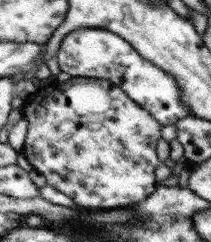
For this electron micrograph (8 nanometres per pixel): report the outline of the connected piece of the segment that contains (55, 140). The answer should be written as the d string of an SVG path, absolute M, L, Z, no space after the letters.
M71 77L63 83L55 80L43 87L39 87L33 96L25 100L21 110L23 112L23 119L28 122L28 130L25 144L20 153L29 160L34 171L46 178L47 184L69 196L75 204L81 204L81 206L87 206L87 208L101 208L101 210L105 210L105 208L128 208L128 206L143 201L156 189L156 176L154 172L161 164L156 154L156 146L162 136L162 125L155 118L152 118L151 114L147 113L147 110L143 110L134 101L131 101L131 98L128 98L123 93L123 90L113 85L111 81L83 77Z

